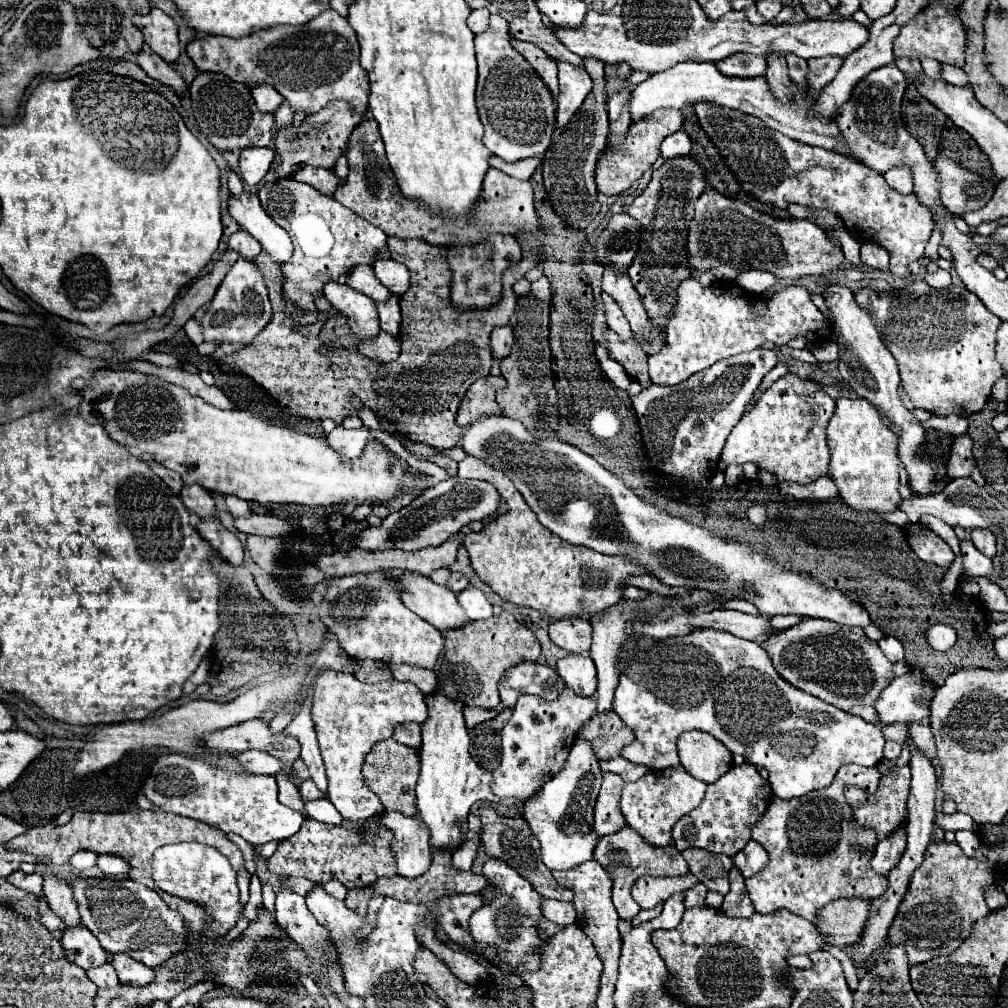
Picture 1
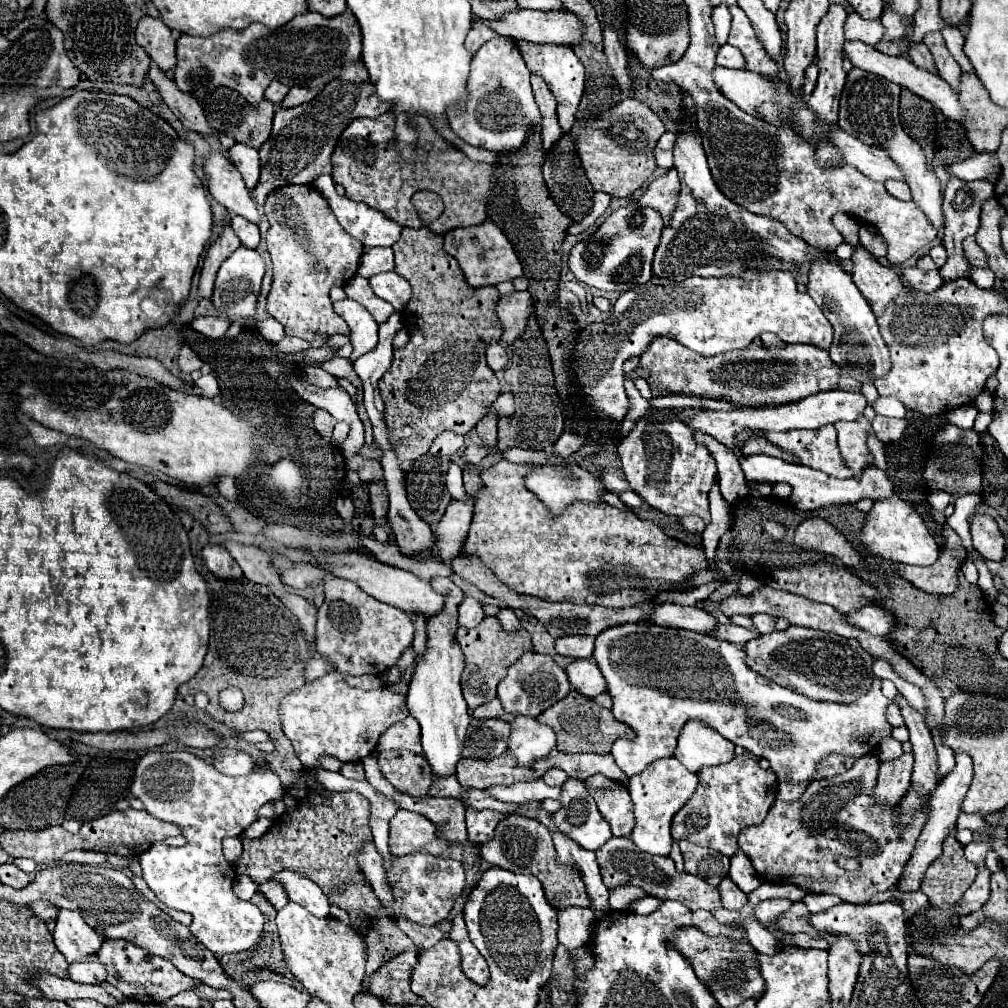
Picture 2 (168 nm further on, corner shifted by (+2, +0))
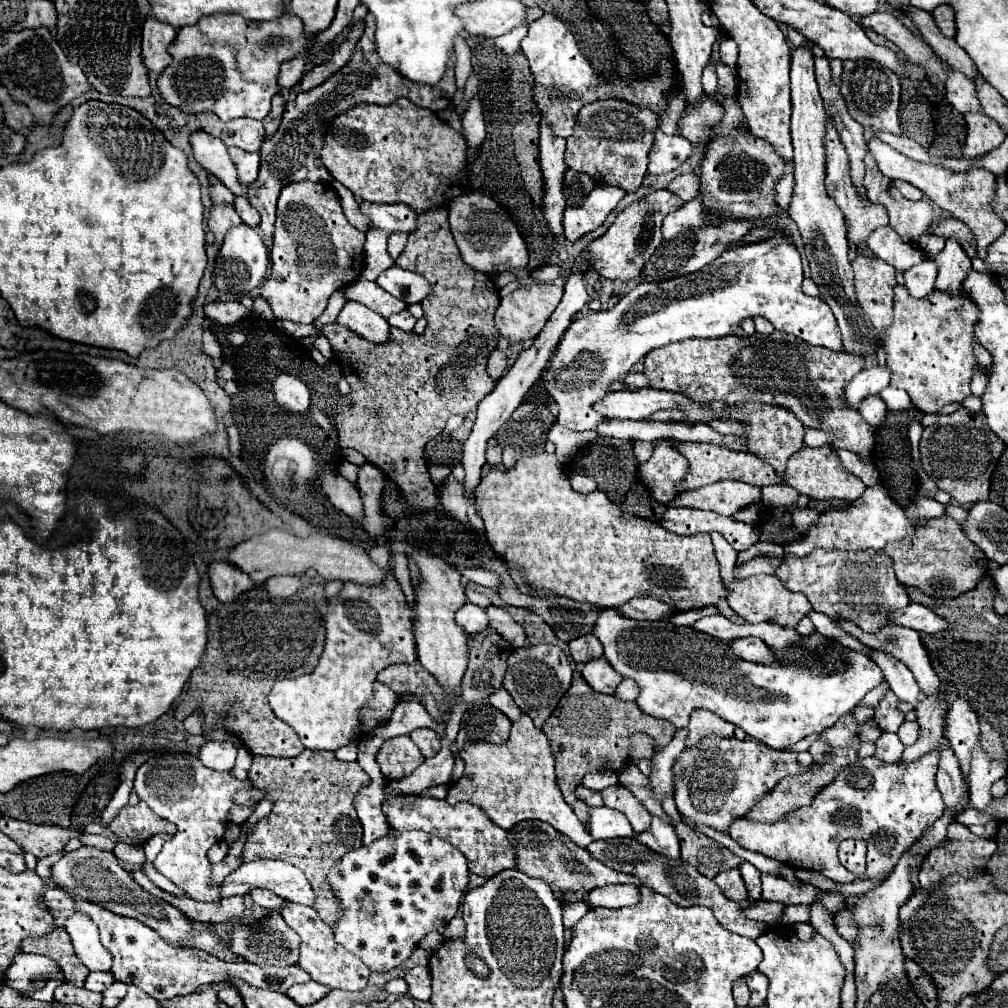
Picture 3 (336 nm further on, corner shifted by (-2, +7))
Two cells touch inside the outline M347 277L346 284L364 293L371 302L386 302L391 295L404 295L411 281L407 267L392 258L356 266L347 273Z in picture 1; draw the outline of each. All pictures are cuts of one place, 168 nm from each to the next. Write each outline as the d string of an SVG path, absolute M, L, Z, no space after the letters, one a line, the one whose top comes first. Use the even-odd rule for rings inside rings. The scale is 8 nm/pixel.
M392 258L376 260L373 263L373 272L375 272L378 281L390 291L391 295L400 297L410 287L411 279L407 267Z
M373 264L356 266L347 273L347 277L346 284L355 291L364 293L371 302L386 302L391 297L390 291L376 278Z

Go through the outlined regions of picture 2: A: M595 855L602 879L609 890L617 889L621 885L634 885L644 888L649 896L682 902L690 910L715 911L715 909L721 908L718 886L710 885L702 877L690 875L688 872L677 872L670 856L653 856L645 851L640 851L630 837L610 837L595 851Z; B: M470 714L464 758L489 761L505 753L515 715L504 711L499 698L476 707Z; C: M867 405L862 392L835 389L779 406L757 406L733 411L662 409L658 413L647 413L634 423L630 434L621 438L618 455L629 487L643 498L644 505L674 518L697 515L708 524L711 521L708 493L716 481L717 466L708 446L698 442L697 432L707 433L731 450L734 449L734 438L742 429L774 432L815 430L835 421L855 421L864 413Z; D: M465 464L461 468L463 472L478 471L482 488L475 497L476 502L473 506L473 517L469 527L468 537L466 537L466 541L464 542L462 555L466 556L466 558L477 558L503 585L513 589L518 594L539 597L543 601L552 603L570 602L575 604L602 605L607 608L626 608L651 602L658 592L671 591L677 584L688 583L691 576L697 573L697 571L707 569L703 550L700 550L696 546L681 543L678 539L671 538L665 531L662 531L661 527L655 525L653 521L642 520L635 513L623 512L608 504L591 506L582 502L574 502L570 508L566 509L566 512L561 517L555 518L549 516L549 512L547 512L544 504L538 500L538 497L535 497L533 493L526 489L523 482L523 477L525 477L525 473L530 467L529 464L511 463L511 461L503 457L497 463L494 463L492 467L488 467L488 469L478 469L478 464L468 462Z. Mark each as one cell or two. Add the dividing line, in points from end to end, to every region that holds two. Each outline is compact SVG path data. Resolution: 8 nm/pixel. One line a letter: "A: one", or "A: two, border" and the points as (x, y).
A: one
B: two, border (471, 718), (495, 717), (506, 720), (510, 724)
C: two, border (677, 411), (678, 416), (697, 431)
D: one

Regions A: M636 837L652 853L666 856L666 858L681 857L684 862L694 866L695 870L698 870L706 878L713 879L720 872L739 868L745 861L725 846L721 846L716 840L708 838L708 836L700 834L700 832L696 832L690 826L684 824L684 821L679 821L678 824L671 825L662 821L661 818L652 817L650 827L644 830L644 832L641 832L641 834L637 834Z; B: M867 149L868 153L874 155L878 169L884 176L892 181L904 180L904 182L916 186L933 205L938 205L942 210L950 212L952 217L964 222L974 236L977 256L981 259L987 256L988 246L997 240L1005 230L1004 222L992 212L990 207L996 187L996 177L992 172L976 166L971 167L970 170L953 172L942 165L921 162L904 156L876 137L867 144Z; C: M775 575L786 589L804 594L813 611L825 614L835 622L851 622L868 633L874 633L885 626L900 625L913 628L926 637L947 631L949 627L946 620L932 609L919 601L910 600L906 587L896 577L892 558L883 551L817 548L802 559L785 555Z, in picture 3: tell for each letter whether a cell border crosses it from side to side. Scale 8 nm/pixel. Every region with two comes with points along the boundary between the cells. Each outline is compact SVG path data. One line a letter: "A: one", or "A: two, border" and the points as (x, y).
A: two, border (674, 825), (673, 830), (678, 838), (681, 856)
B: one
C: two, border (910, 600), (906, 605), (897, 608), (889, 616), (897, 624)

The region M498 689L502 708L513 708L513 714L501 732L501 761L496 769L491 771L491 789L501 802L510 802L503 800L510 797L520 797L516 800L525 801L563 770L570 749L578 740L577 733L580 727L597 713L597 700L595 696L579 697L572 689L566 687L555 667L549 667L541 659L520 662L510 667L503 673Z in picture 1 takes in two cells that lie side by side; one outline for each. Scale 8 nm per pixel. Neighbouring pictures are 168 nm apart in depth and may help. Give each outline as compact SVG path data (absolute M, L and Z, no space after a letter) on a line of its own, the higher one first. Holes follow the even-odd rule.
M539 659L510 667L503 673L498 689L502 708L513 708L524 694L554 701L566 689L566 685L555 667L549 667Z
M566 687L560 696L554 701L542 699L536 695L524 694L518 698L518 702L513 707L513 714L509 718L508 723L501 732L501 761L491 771L493 775L493 782L491 789L498 800L501 802L510 802L503 799L510 799L510 797L520 797L516 800L525 801L527 797L533 796L538 789L551 781L552 777L563 770L570 749L574 746L574 742L578 740L577 733L590 719L594 713L597 713L597 700L593 697L579 697L572 689Z

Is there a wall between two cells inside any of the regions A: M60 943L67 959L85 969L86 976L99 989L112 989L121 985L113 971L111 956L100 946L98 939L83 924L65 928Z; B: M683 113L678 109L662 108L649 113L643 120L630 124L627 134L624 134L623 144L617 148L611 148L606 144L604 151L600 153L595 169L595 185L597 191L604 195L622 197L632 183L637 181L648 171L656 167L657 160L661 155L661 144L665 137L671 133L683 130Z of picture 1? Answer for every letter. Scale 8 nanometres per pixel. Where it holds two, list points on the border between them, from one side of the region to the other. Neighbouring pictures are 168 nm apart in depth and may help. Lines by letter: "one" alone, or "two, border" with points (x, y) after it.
A: two, border (109, 955), (104, 964), (85, 970)
B: one

